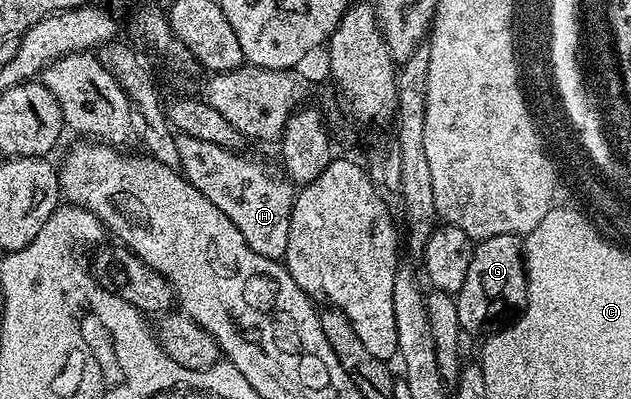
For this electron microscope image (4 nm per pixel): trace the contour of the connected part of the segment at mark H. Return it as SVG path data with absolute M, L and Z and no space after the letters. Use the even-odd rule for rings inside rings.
M185 136L177 141L181 173L240 228L240 236L248 240L248 248L265 258L285 259L295 187L285 177L270 178L264 163L245 158L238 150L226 150L220 144Z

